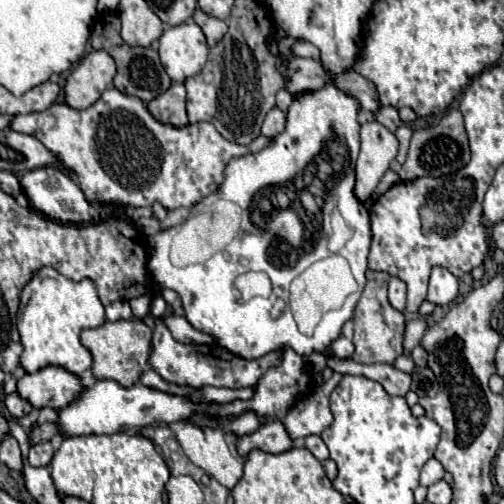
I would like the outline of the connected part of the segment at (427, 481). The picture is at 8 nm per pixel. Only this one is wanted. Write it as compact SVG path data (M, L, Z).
M430 458L430 460L424 464L422 472L420 472L420 484L422 484L422 486L430 486L430 484L442 480L442 478L444 478L444 468L442 468L442 464L440 464L436 458Z

